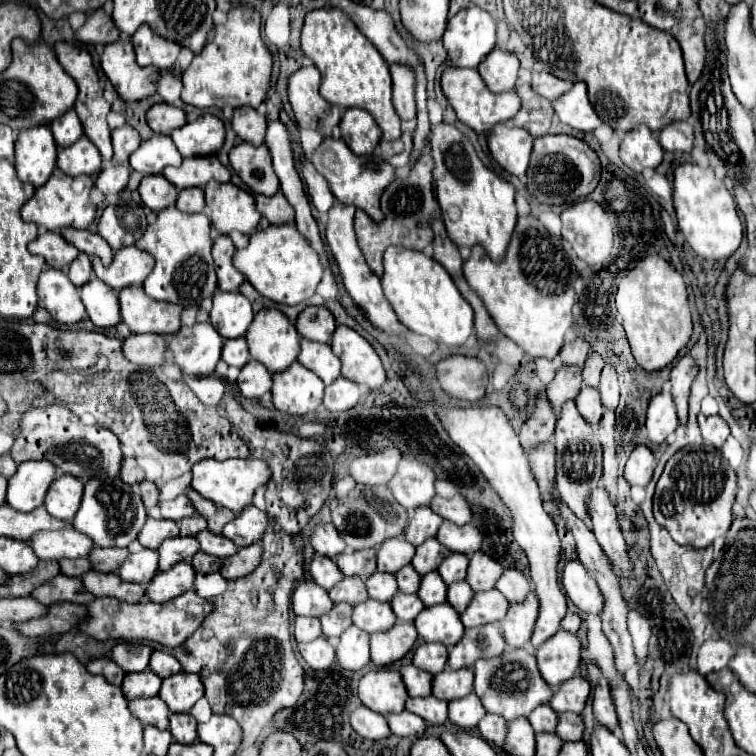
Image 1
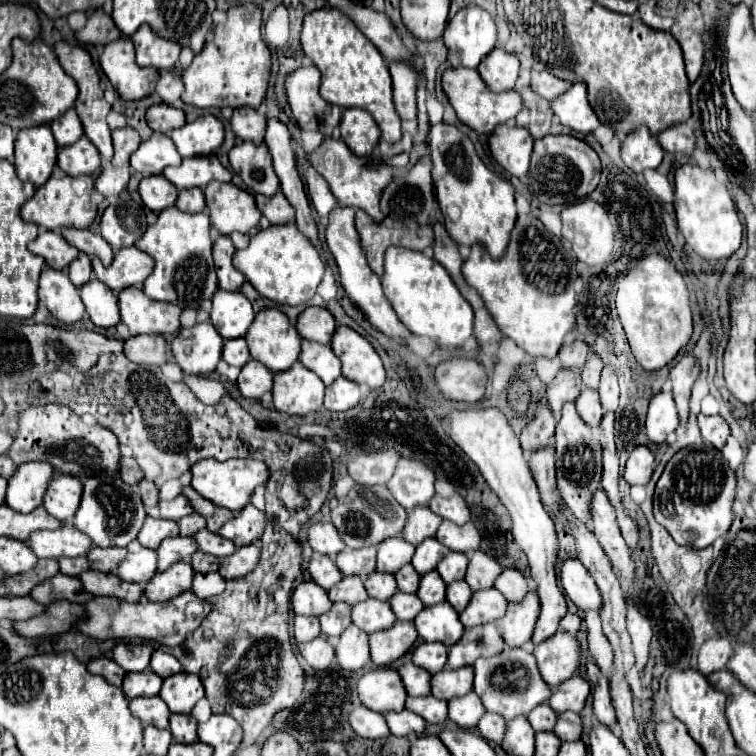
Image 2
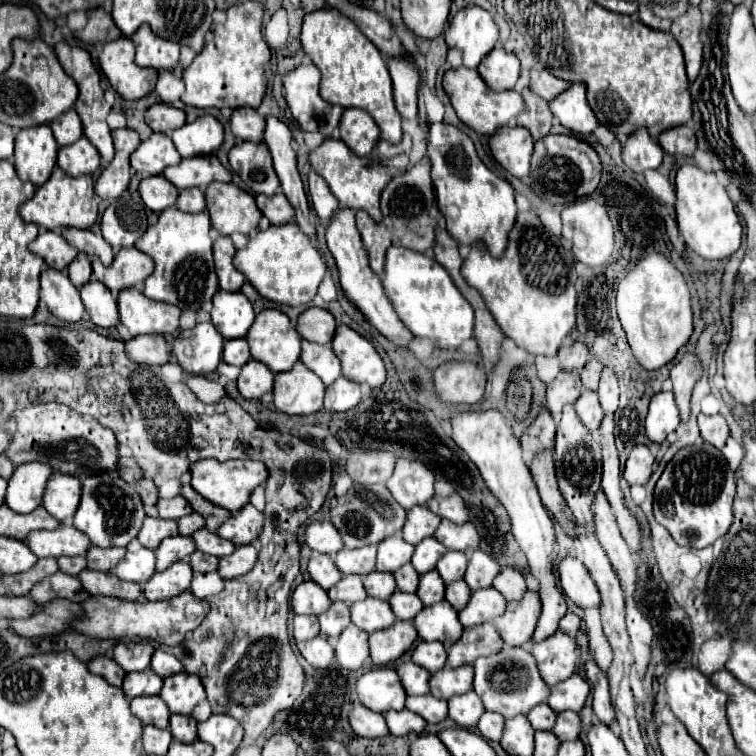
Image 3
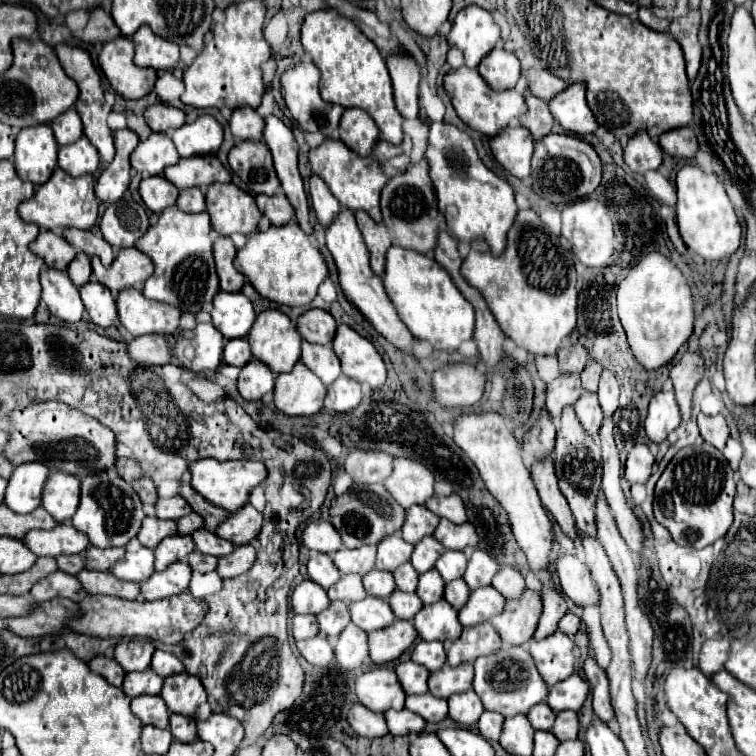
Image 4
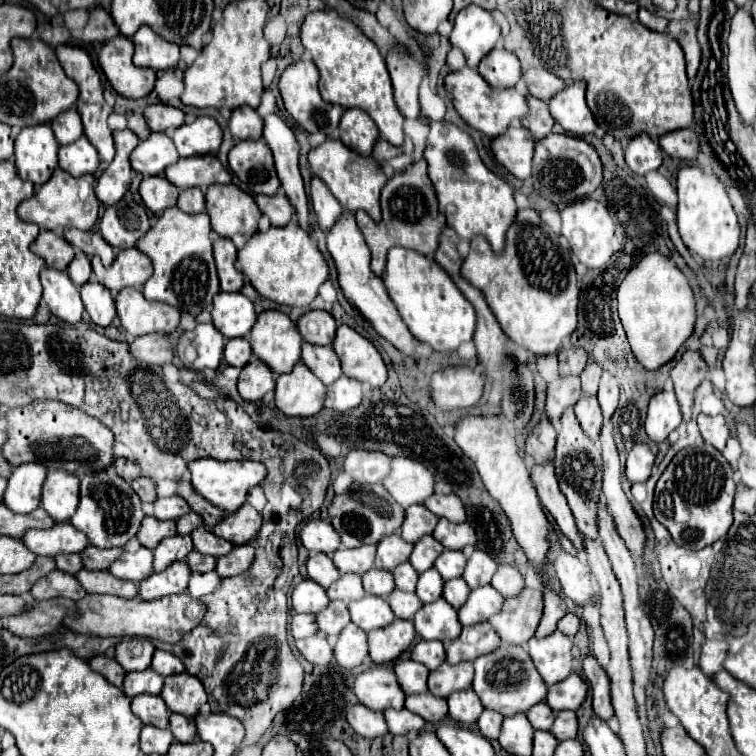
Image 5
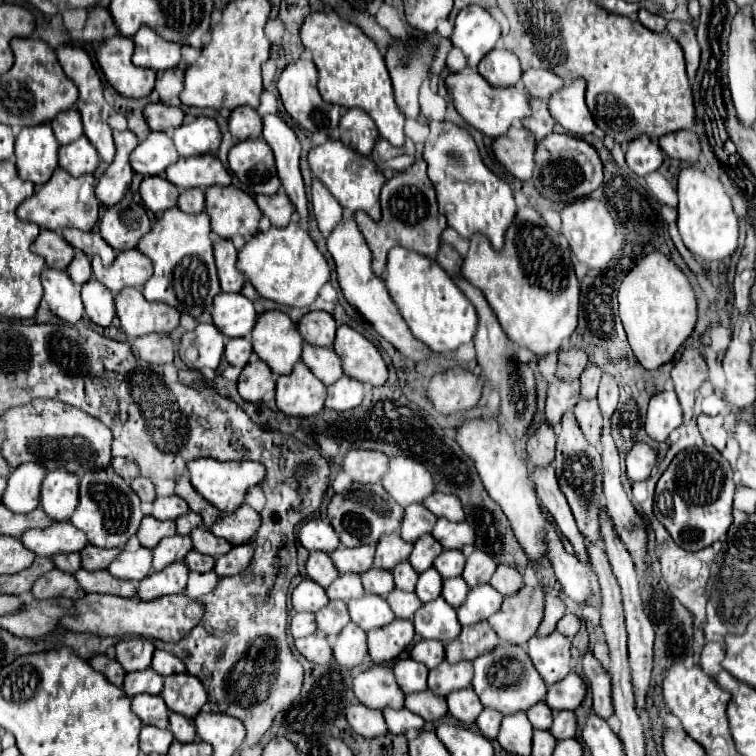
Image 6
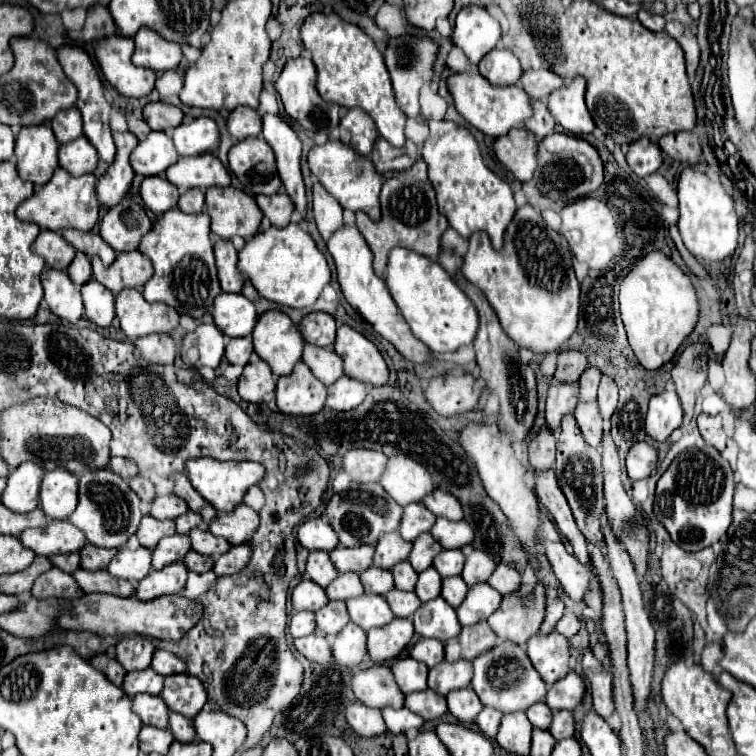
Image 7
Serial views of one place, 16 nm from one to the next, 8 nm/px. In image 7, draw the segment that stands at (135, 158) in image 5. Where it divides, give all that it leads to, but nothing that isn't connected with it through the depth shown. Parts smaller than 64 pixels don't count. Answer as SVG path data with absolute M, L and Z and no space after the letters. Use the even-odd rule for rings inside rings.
M150 132L130 154L134 172L142 176L160 176L176 160L178 152L166 132Z

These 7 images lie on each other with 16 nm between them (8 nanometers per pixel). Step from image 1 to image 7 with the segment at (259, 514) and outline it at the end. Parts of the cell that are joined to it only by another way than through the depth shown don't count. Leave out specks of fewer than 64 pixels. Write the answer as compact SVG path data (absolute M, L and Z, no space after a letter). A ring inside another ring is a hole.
M238 504L232 512L218 514L208 524L210 534L226 538L232 546L248 542L256 528L258 528L258 512L254 512L246 504Z

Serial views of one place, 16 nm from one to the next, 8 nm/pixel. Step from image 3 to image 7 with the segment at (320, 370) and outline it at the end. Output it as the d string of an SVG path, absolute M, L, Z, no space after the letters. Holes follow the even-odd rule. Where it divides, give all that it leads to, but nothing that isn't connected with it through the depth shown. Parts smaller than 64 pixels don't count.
M306 344L302 360L312 368L316 378L324 380L324 384L332 384L344 374L344 362L334 352L334 348L320 348Z

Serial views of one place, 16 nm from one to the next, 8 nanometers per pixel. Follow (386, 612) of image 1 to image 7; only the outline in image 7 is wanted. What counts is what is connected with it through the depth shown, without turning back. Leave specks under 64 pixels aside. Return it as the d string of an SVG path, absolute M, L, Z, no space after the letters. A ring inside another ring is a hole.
M364 594L358 598L346 600L350 620L356 622L362 630L376 628L382 624L388 624L394 616L388 608L388 602L380 594Z

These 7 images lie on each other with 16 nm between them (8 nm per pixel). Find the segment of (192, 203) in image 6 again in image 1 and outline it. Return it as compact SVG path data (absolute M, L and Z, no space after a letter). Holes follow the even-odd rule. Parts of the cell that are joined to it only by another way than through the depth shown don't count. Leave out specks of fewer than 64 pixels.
M200 188L180 190L176 208L182 212L202 212L204 210L204 192Z

